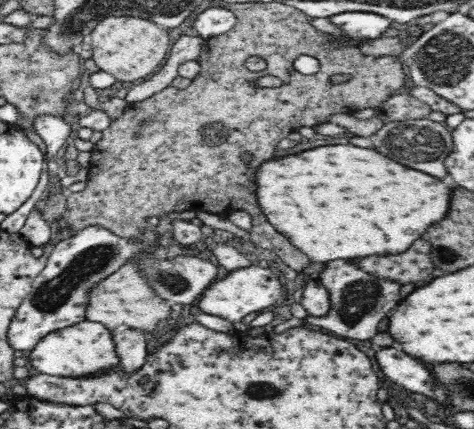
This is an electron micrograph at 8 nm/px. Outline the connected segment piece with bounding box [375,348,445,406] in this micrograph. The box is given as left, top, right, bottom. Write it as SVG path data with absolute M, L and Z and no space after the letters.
M382 348L376 350L375 357L380 370L386 378L394 384L404 387L411 392L421 392L429 397L438 398L445 406L445 394L442 388L435 388L430 384L430 372L416 360L408 358L402 350L396 348Z

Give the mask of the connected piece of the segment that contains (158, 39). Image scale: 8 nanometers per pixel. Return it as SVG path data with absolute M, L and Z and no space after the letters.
M109 16L103 18L91 32L92 60L94 60L99 70L112 74L118 80L125 81L129 85L140 82L151 72L156 72L160 62L164 62L166 52L170 50L170 32L163 29L151 20L135 16Z

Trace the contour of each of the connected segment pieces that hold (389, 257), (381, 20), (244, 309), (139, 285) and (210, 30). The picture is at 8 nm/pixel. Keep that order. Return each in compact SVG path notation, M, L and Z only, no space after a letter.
M416 238L412 246L400 254L376 254L362 258L358 264L366 272L384 278L396 278L402 284L422 280L434 270L430 260L430 242L424 238Z
M350 11L333 14L328 17L328 22L334 24L336 30L340 30L339 36L327 34L325 40L327 49L337 50L341 47L354 46L358 49L362 44L382 38L390 27L391 20L379 14L366 11Z
M260 265L244 266L226 271L222 278L215 278L202 292L196 305L199 314L193 315L193 319L201 326L212 330L228 332L232 329L245 331L248 327L243 320L249 314L268 310L276 303L282 294L282 284L270 267Z
M124 265L101 281L95 282L87 294L86 320L98 322L110 330L131 328L151 334L164 324L171 313L171 306L147 285L147 280L137 274L134 266Z
M226 5L212 6L202 11L196 18L194 26L204 42L210 37L232 30L236 17Z

